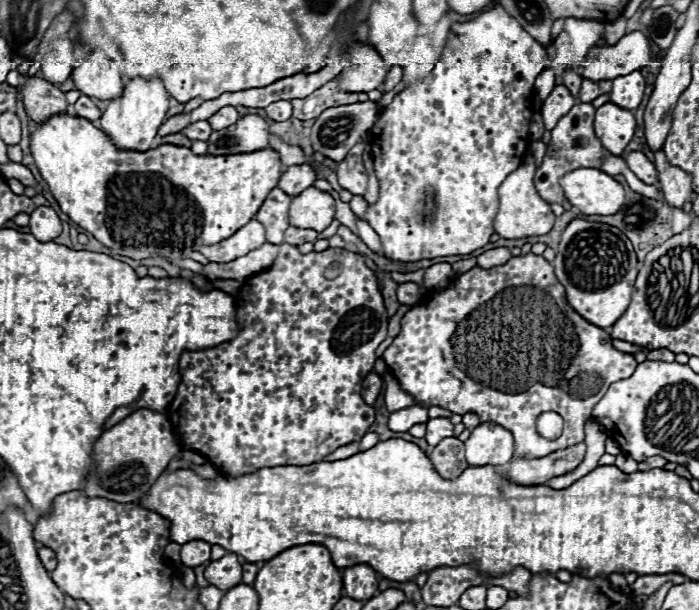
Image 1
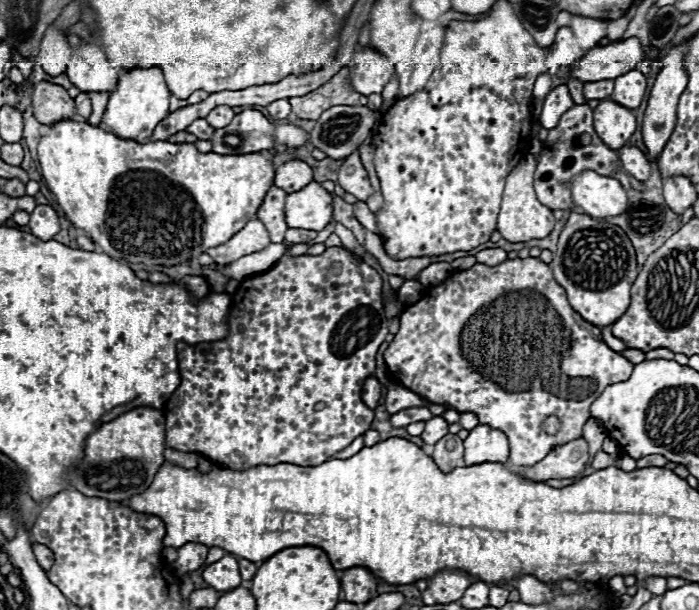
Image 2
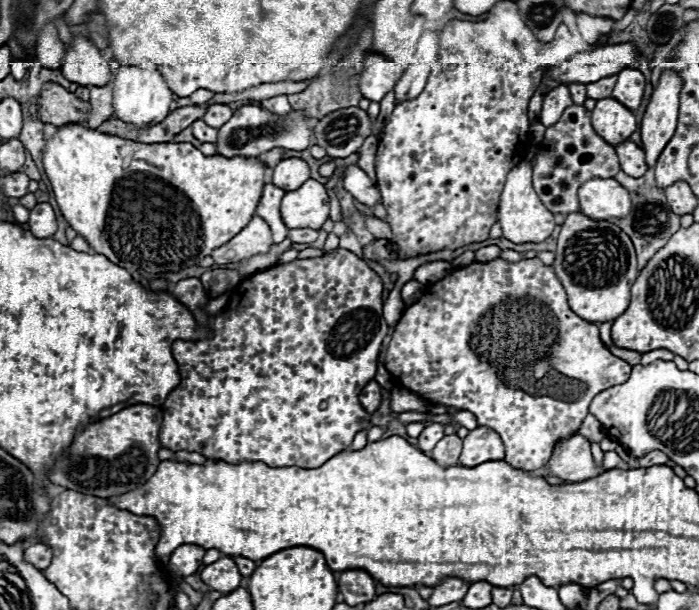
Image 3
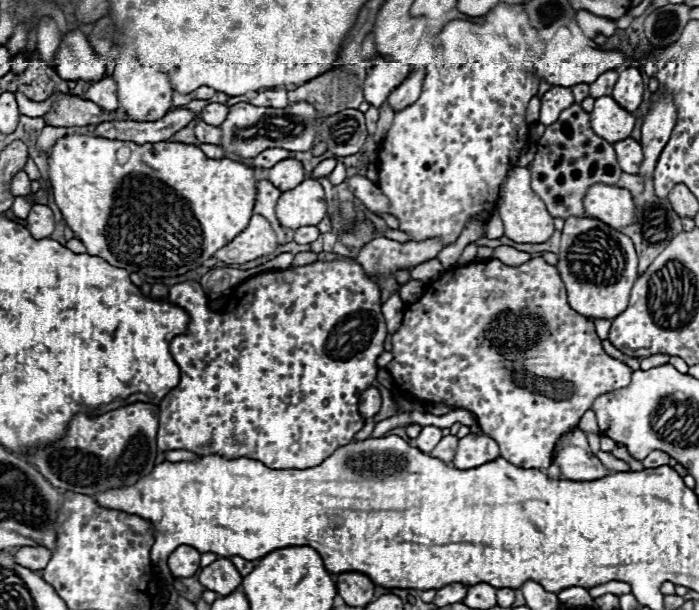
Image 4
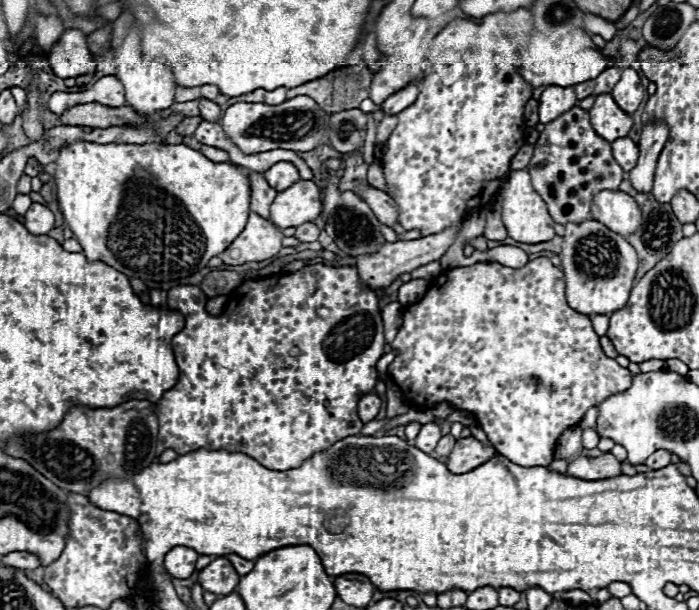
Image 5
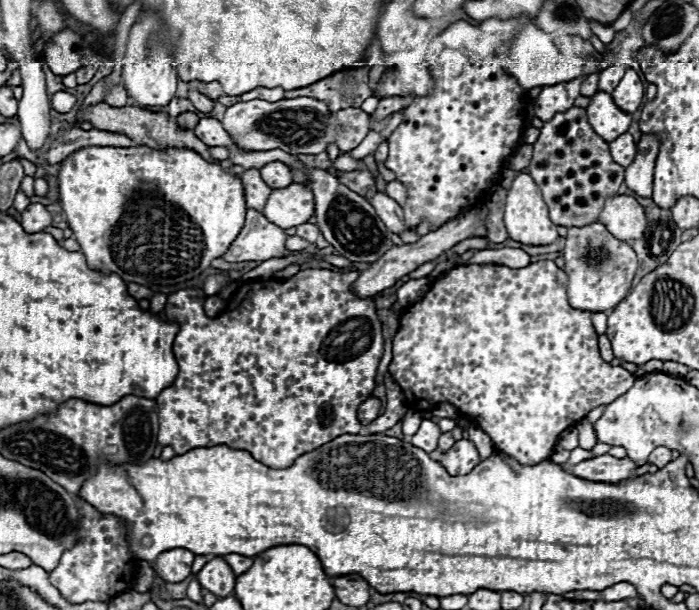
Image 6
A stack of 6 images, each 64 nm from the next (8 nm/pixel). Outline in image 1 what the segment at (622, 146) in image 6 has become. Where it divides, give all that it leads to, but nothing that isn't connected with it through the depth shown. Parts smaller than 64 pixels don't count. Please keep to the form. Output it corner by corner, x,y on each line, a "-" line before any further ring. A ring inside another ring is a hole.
630,152
626,156
626,164
644,184
656,184
658,182
656,166
642,152

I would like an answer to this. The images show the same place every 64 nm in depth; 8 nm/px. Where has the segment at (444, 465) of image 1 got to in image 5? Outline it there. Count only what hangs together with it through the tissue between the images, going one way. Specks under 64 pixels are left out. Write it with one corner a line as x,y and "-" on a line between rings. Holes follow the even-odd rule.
442,436
440,438
440,442
438,442
438,446
434,448
434,454
436,456
440,456
440,458
448,458
450,456
450,452
452,452
452,448
454,448
454,444
456,444
456,438
454,436

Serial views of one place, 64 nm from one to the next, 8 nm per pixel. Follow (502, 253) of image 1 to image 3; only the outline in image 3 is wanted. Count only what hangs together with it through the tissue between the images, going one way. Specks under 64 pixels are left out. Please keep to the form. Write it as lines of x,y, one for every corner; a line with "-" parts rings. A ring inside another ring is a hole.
486,246
486,248
480,248
476,252
476,262
492,262
496,258
500,258
500,248
498,246

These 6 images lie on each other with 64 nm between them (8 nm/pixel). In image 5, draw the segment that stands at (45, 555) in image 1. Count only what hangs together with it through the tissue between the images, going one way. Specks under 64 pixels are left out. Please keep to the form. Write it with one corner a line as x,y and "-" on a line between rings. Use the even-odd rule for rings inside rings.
10,552
2,558
2,562
22,570
34,570
42,566
42,560
38,558
38,554
32,554
32,552

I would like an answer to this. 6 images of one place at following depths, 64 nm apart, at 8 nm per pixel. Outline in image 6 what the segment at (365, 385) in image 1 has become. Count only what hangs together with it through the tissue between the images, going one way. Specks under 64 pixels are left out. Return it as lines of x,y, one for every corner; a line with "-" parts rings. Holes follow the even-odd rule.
370,396
368,400
364,400
358,408
358,420
362,422
362,426
368,426
374,418
378,418
378,412
380,412
380,400

